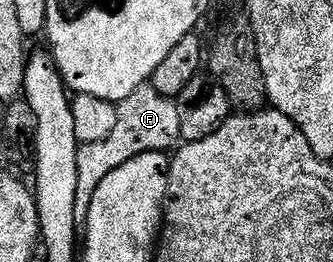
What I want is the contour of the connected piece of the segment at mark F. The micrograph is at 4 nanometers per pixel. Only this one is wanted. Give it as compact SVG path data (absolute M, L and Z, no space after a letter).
M151 84L139 86L137 90L130 92L130 96L126 96L126 100L118 103L116 111L118 112L118 124L114 124L114 132L110 132L110 136L106 136L106 140L98 140L98 144L81 145L78 152L77 215L87 215L90 200L94 196L98 184L102 184L102 180L106 180L106 176L110 176L110 172L114 172L114 168L122 168L122 164L126 164L126 160L134 160L134 156L142 156L151 150L168 152L181 145L182 139L178 128L178 108L175 101L159 94Z

